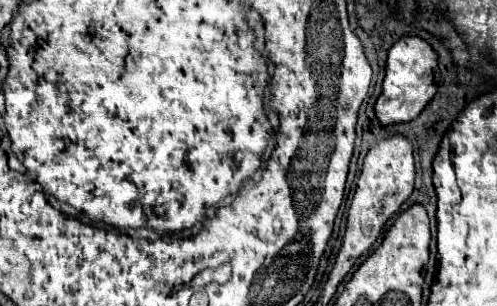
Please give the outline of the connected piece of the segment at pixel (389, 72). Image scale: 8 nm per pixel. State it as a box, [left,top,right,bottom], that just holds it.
[376,36,438,126]

